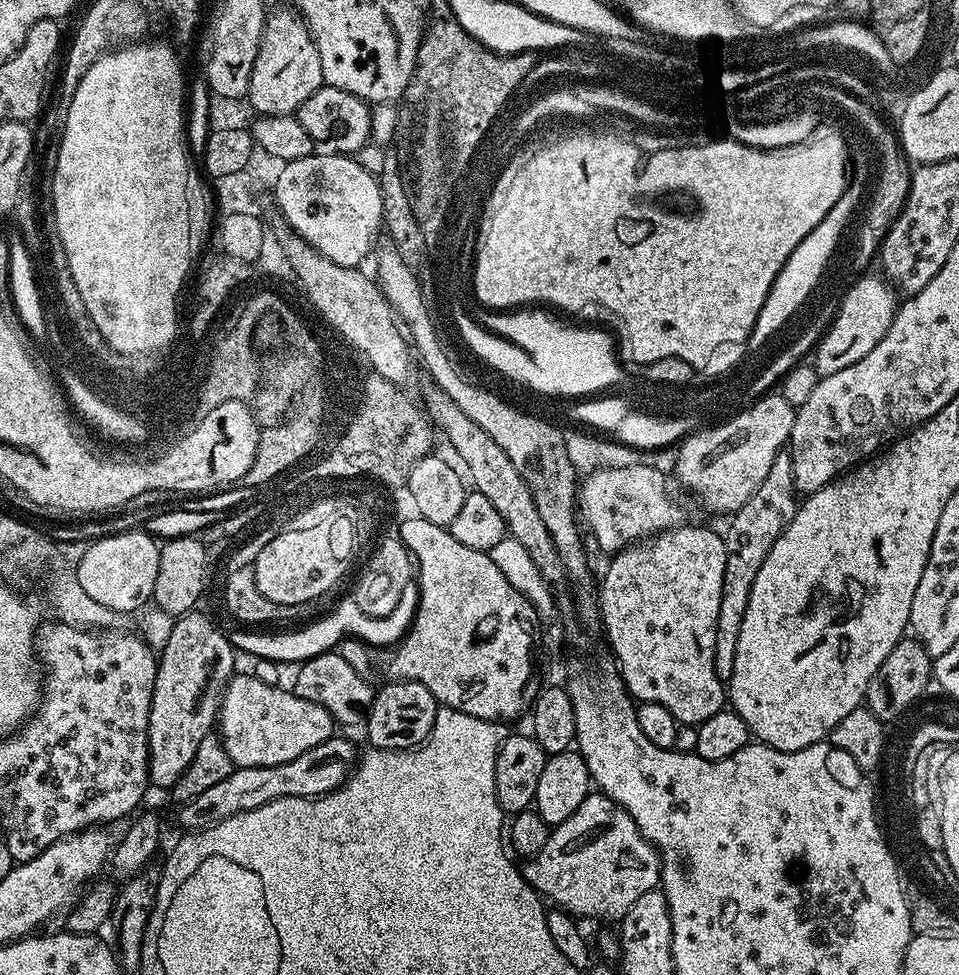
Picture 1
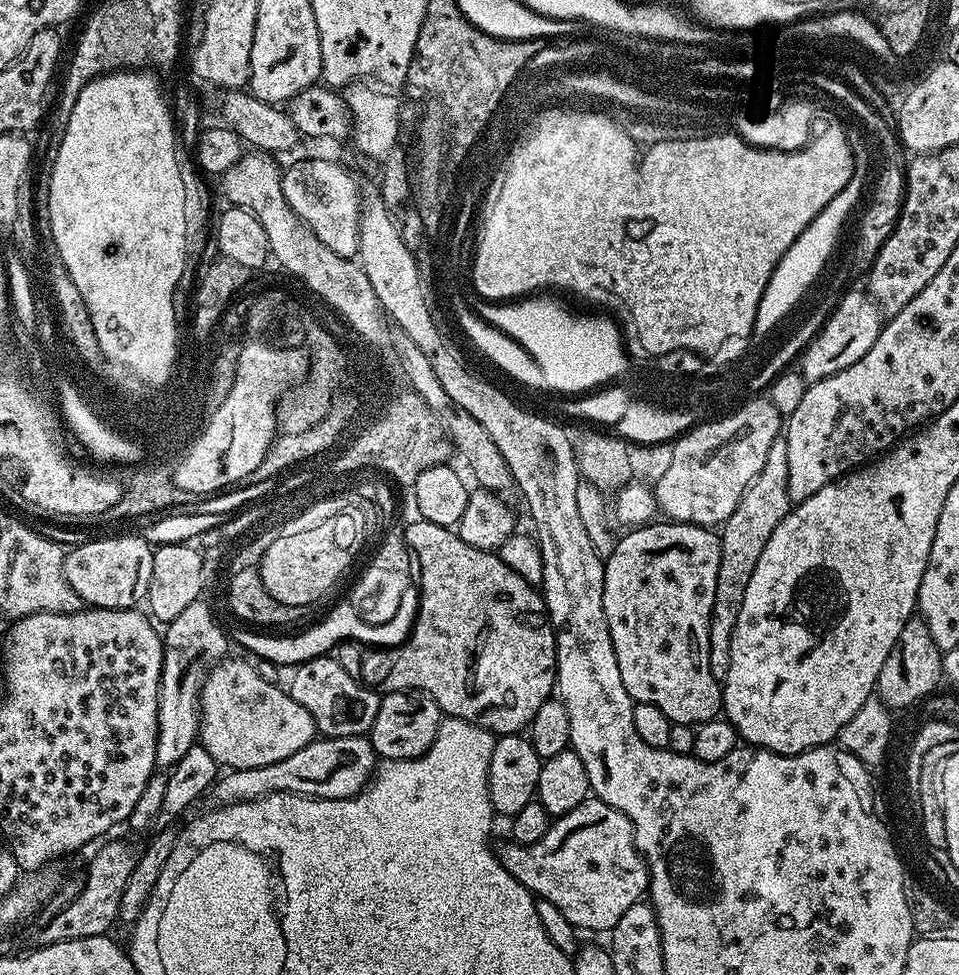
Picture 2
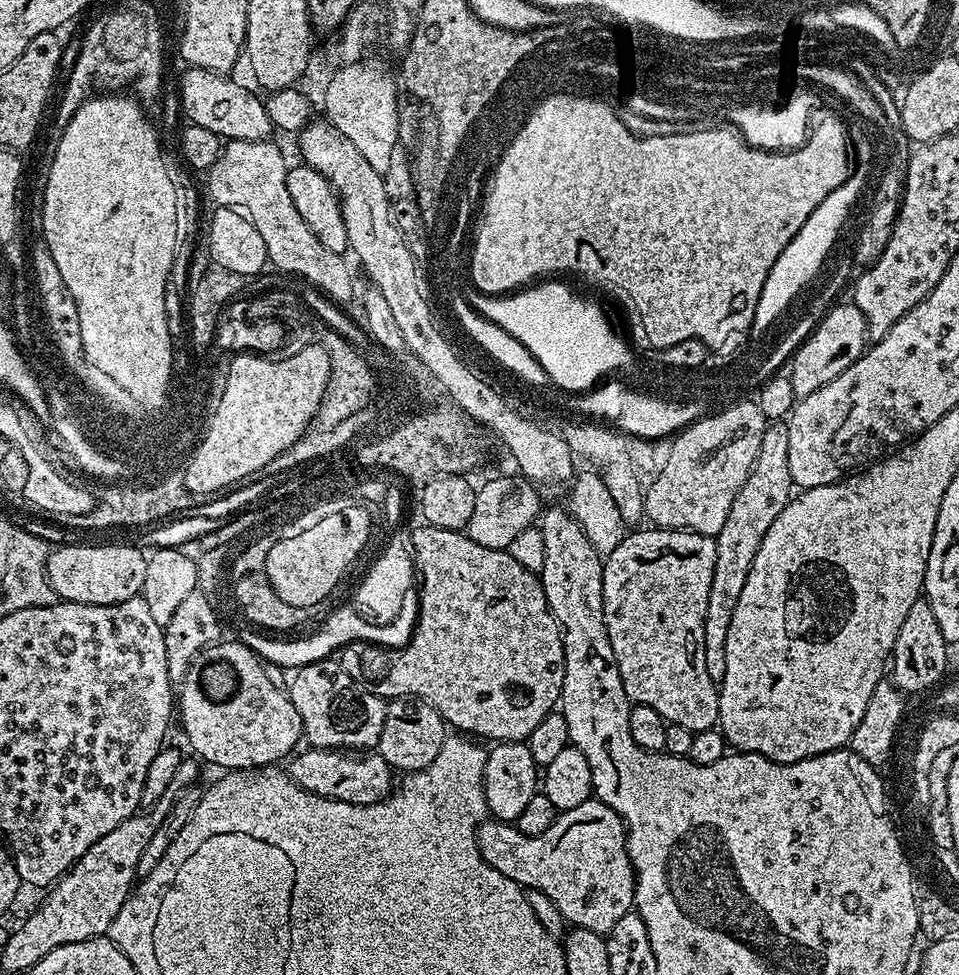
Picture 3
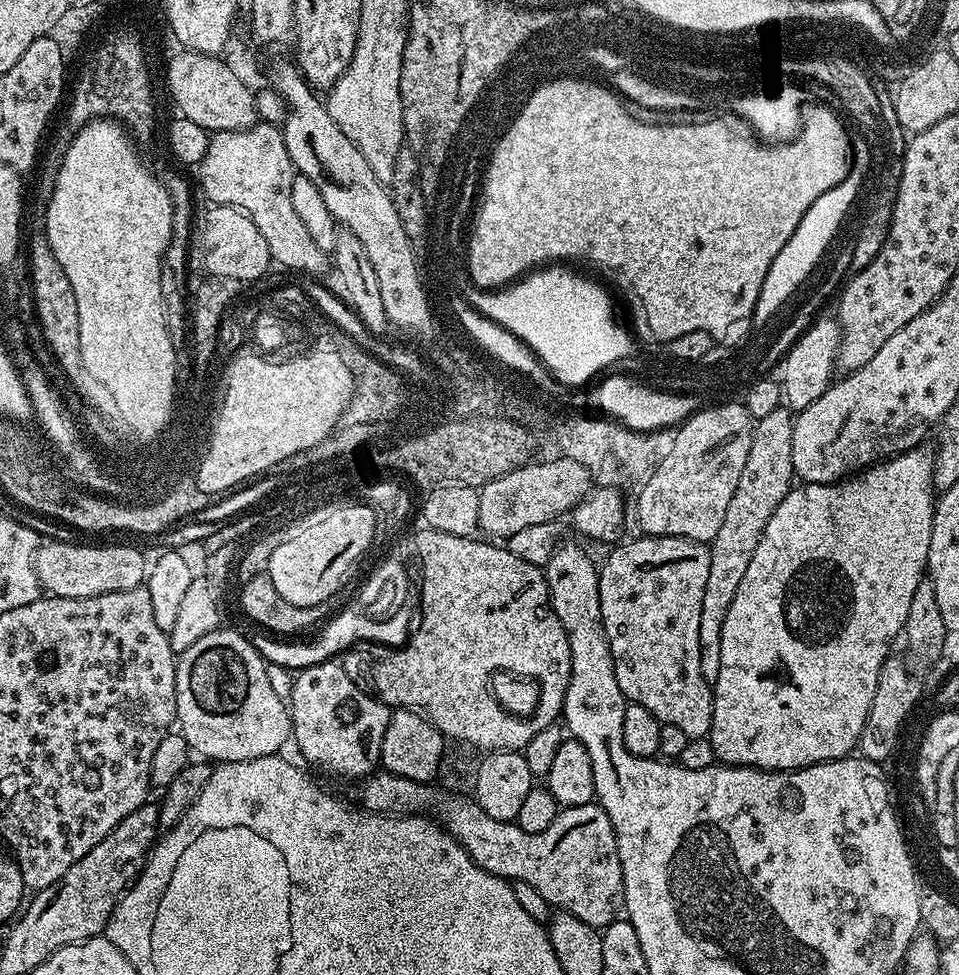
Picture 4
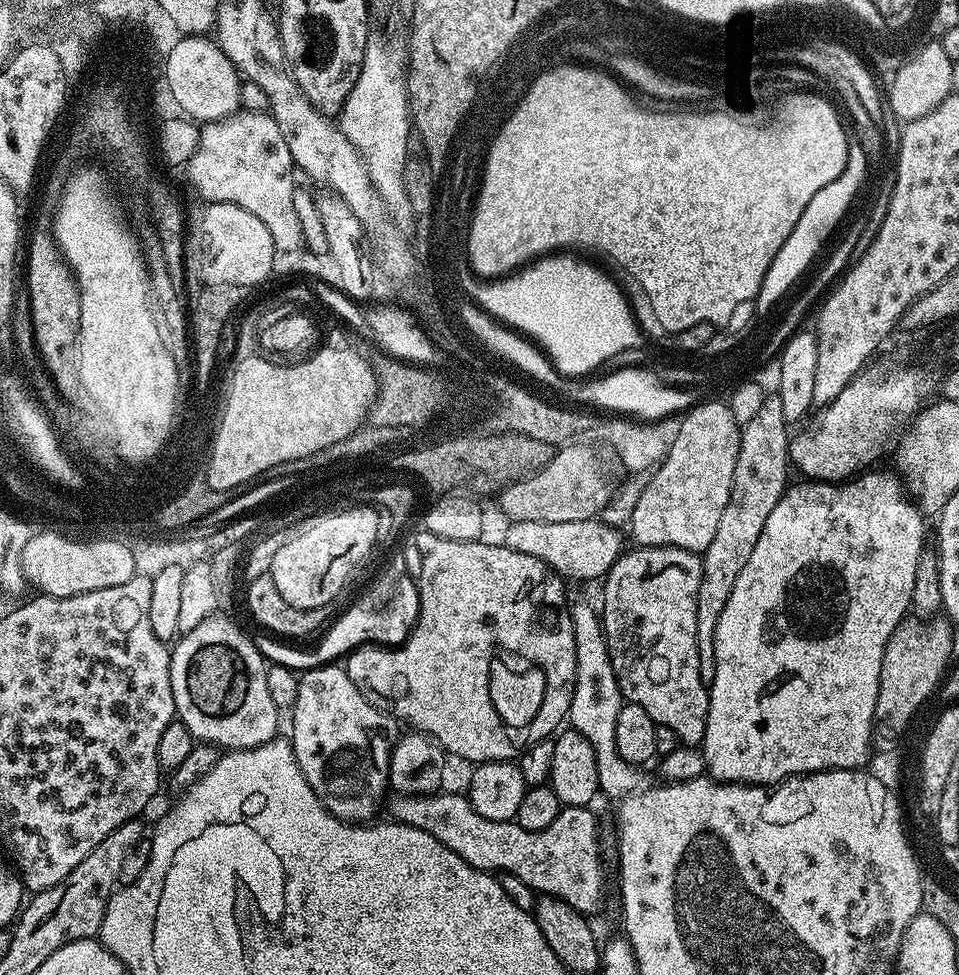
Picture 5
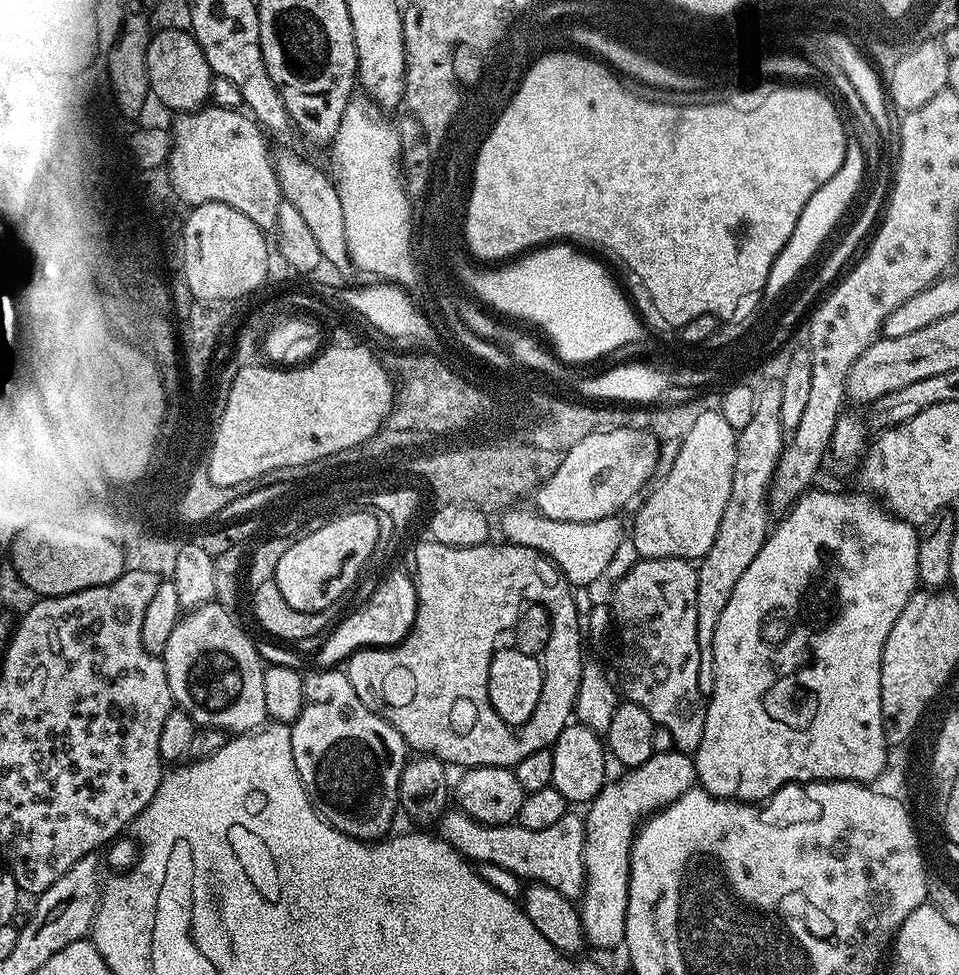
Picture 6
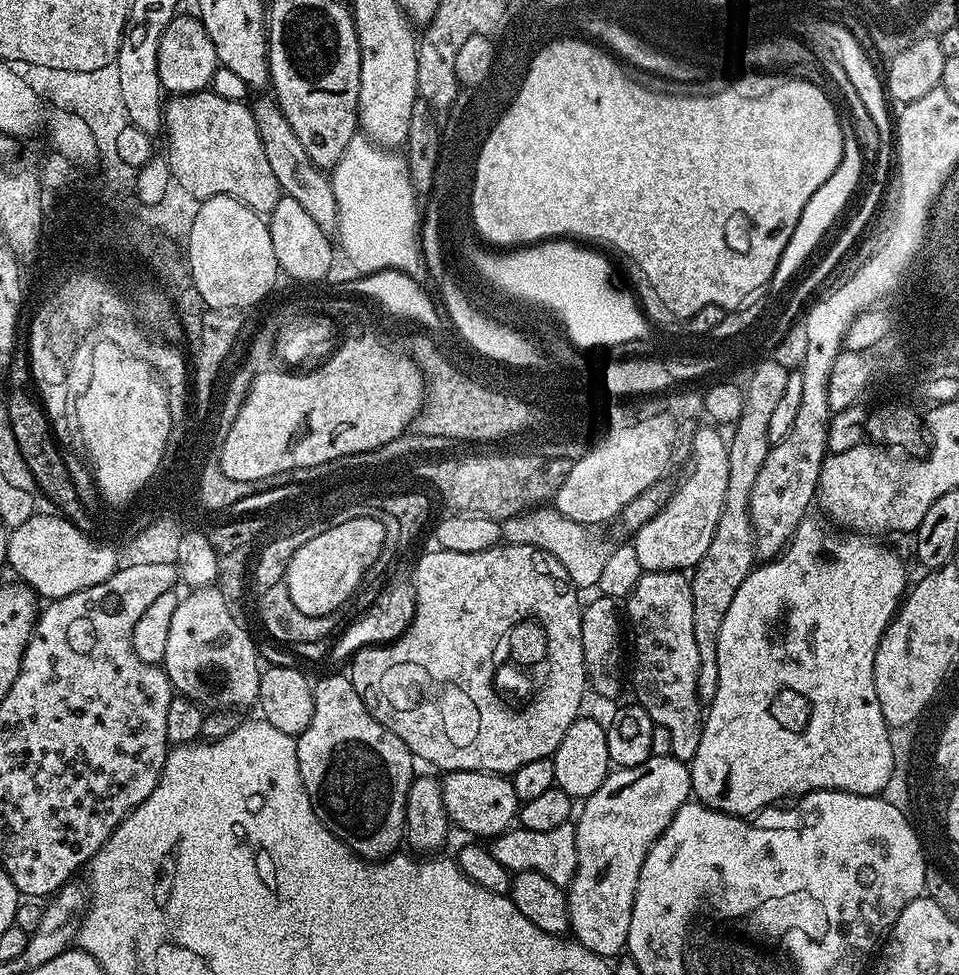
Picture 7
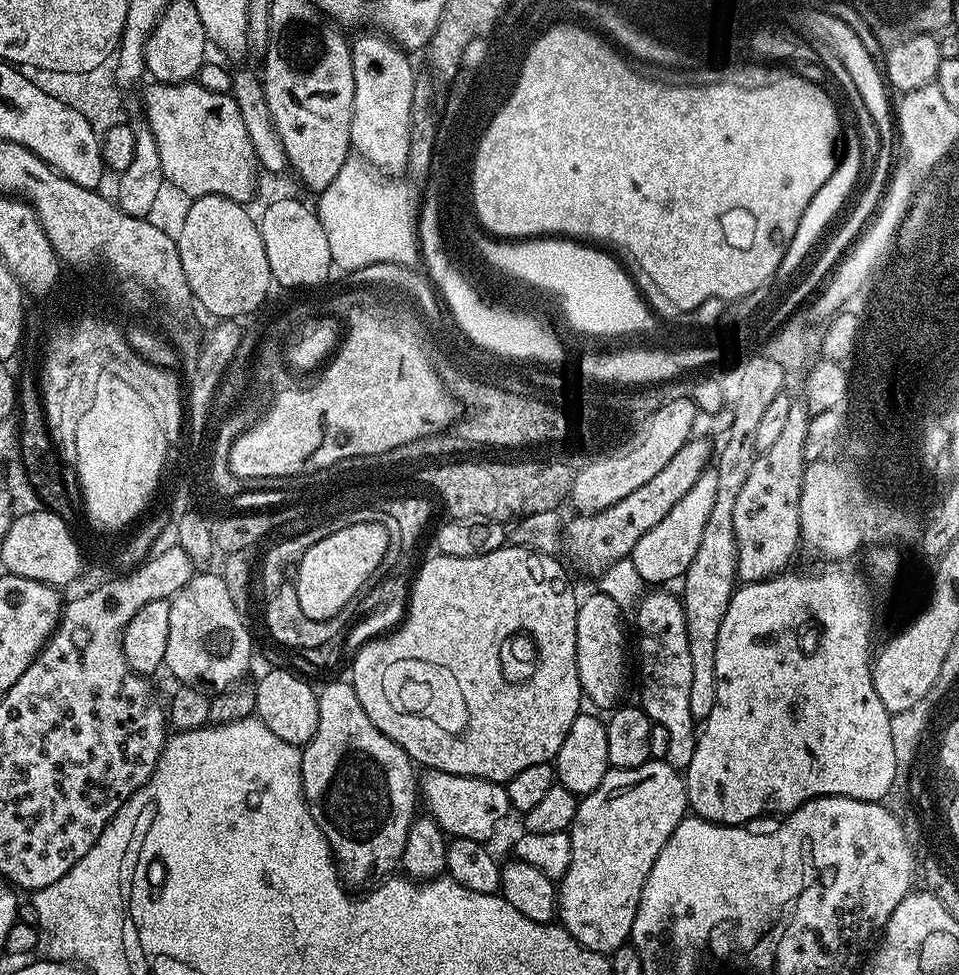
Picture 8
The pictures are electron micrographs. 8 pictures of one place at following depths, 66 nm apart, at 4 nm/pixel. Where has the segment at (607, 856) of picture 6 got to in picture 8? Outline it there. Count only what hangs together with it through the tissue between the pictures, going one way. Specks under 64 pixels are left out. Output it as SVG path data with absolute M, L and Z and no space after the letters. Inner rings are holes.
M647 760L642 766L633 768L613 768L609 767L608 773L602 778L602 782L593 792L587 793L576 805L576 817L570 829L572 838L572 861L566 870L566 874L558 882L558 920L559 923L576 939L582 946L586 946L595 952L611 954L618 950L623 944L629 943L634 926L634 918L638 914L638 902L642 894L642 886L646 886L646 878L650 874L650 866L654 866L654 858L662 854L662 846L674 834L674 830L684 821L686 813L689 811L688 806L688 786L685 777L675 768L671 768L668 761Z

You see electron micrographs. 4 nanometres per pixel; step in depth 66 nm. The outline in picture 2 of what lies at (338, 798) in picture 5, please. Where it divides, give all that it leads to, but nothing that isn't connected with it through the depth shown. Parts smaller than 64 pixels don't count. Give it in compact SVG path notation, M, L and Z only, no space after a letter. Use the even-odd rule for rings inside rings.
M325 654L295 665L292 681L286 684L288 695L294 698L316 719L316 730L321 737L368 736L378 715L381 693L358 682L335 660L335 655Z

